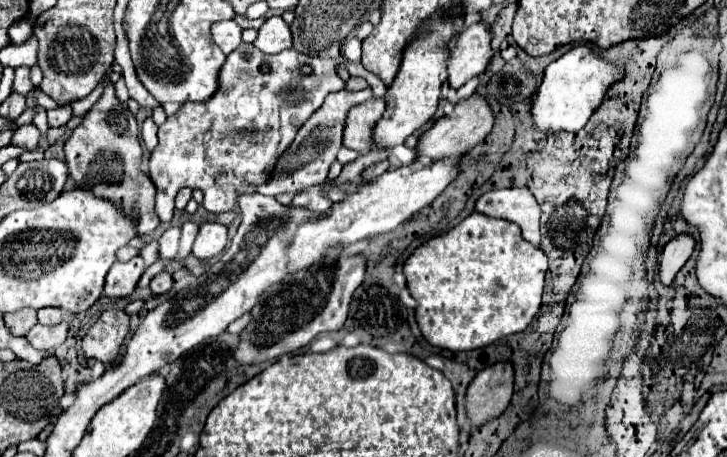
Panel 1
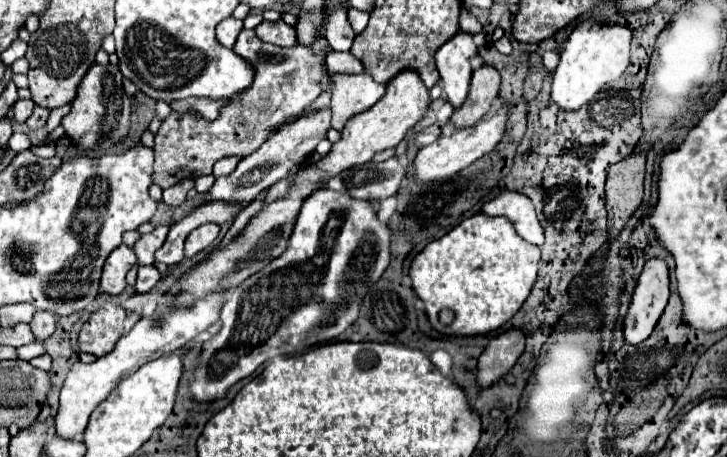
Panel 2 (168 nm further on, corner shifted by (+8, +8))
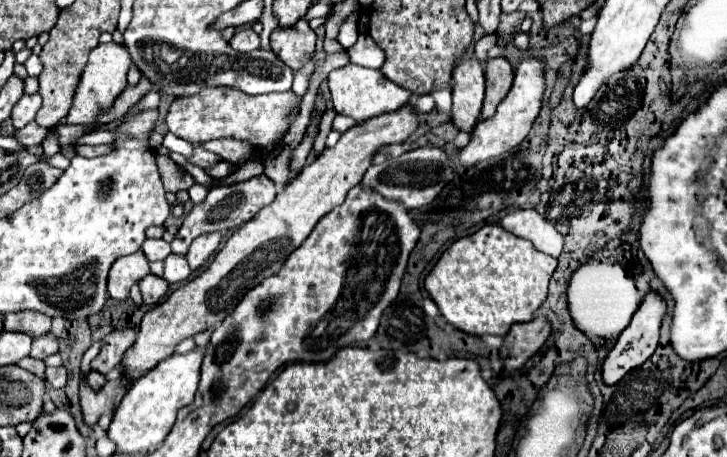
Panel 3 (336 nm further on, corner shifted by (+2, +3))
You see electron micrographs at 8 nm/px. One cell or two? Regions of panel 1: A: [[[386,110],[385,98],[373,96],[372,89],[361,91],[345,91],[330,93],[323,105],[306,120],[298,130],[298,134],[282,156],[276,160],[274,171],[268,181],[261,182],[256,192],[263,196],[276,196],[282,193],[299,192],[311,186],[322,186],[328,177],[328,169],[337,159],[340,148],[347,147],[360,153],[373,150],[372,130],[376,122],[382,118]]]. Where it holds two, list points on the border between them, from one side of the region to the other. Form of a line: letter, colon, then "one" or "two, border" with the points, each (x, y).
A: two, border (372, 96), (355, 104), (346, 113), (340, 142), (343, 145)

